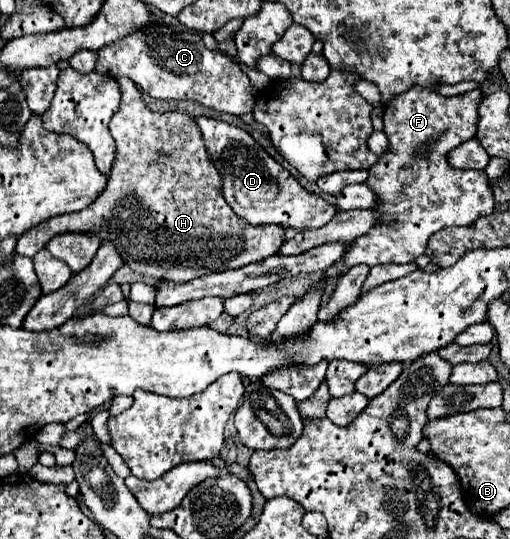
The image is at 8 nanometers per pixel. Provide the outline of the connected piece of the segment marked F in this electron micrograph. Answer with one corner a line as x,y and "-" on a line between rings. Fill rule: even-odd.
412,87
404,95
394,97
388,107
384,109
384,133
388,135
388,149
386,155
380,155
376,165
370,167
368,187
376,193
378,203
372,207
380,213
380,223
374,225
368,233
360,235
356,241
352,241
344,253
344,257
338,261
338,265
332,265
324,271
324,277
336,277
352,269
354,265
380,265
380,263
412,263
418,255
426,251
426,243
430,235
444,227
454,225
472,225
472,221
490,215
494,211
494,195
488,187
488,177
484,171
458,171
448,165
446,155
450,149
458,147
460,143
472,139
476,135
478,125
478,105
482,101
482,91
474,89
462,95
444,97
436,91

